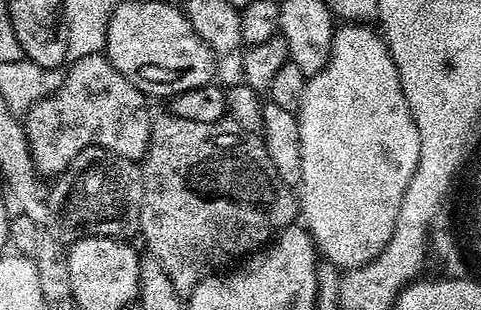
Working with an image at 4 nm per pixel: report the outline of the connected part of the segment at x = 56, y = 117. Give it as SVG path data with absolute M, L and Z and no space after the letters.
M102 53L79 57L73 64L65 70L62 86L31 106L24 117L27 142L38 173L63 173L80 151L93 145L141 162L146 156L152 124L146 94L128 83Z

